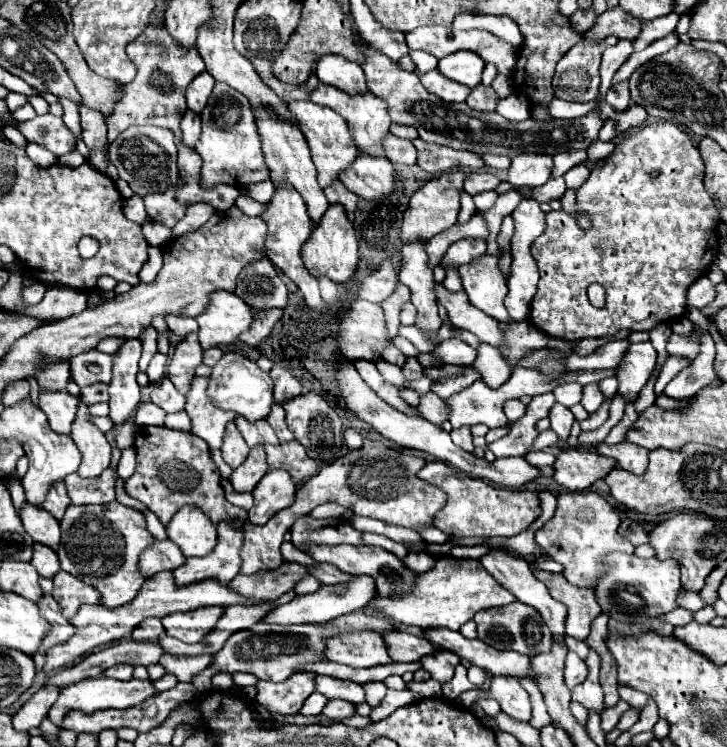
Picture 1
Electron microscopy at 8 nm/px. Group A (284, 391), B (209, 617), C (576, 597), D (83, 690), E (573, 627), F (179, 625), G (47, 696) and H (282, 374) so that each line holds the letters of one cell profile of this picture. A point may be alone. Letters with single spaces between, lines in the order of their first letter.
A H
B F
C E
D
G

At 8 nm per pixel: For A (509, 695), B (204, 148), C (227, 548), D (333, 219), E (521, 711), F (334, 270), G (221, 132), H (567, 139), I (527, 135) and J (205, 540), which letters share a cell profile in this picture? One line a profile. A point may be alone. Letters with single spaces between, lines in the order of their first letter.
A E
B G
C
D F
H I
J

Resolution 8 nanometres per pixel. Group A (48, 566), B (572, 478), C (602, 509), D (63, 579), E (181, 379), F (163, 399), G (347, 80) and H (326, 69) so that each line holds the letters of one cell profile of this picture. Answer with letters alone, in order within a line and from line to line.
A
B
C
D
E
F
G H

